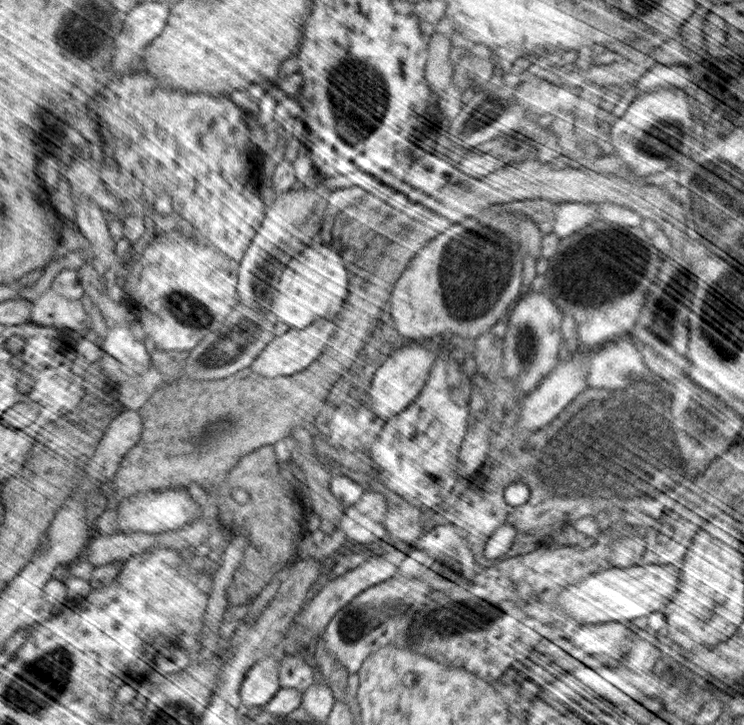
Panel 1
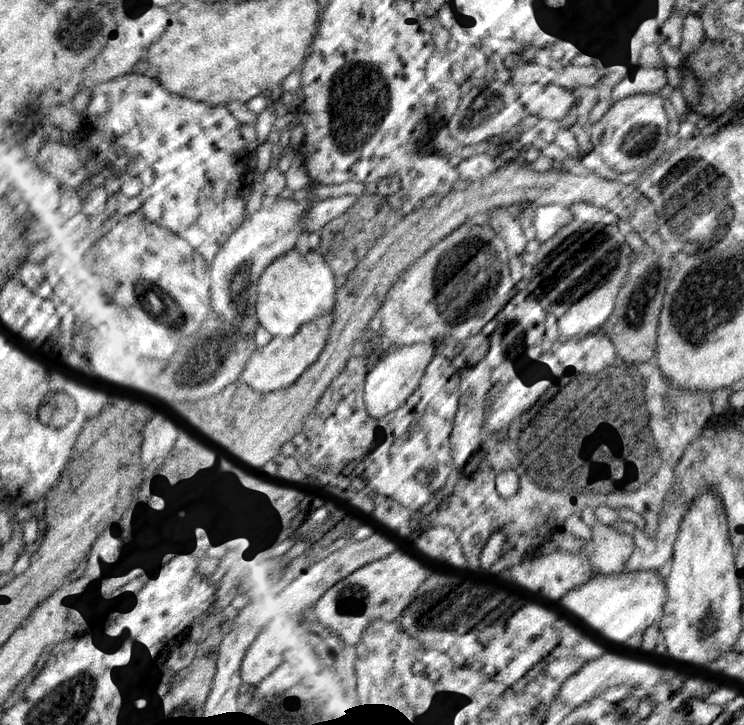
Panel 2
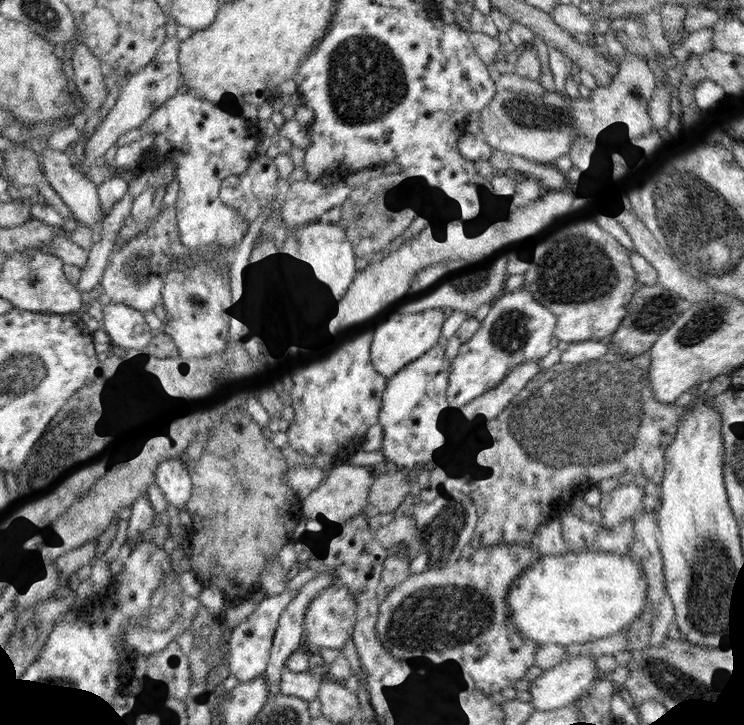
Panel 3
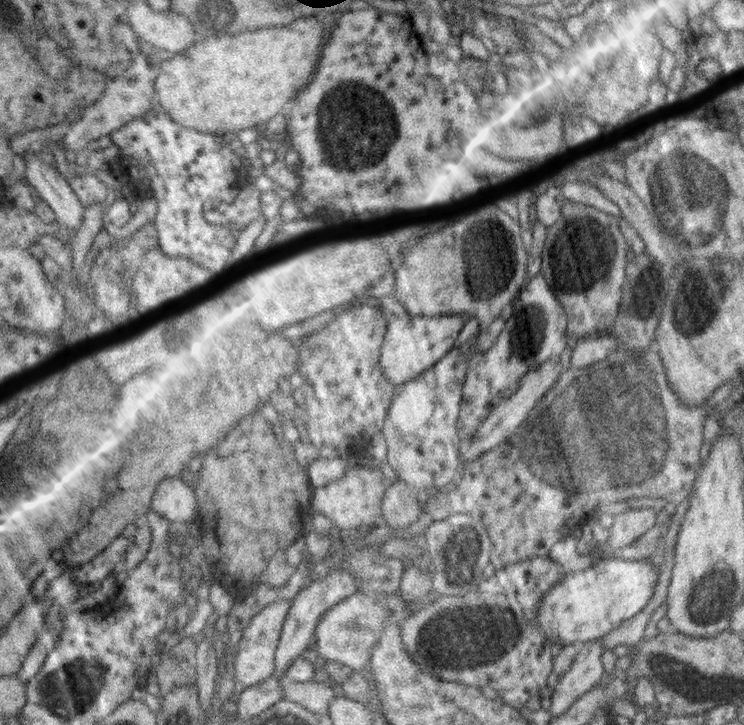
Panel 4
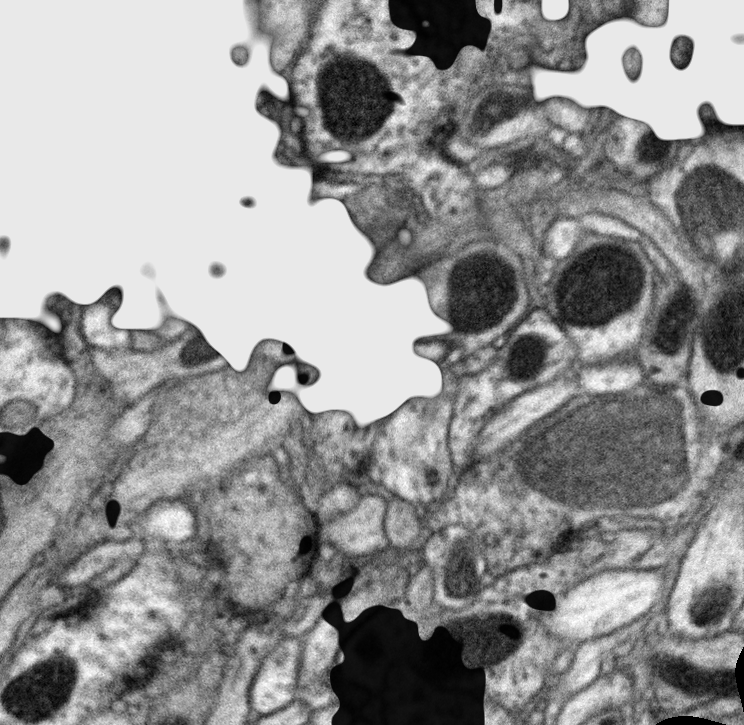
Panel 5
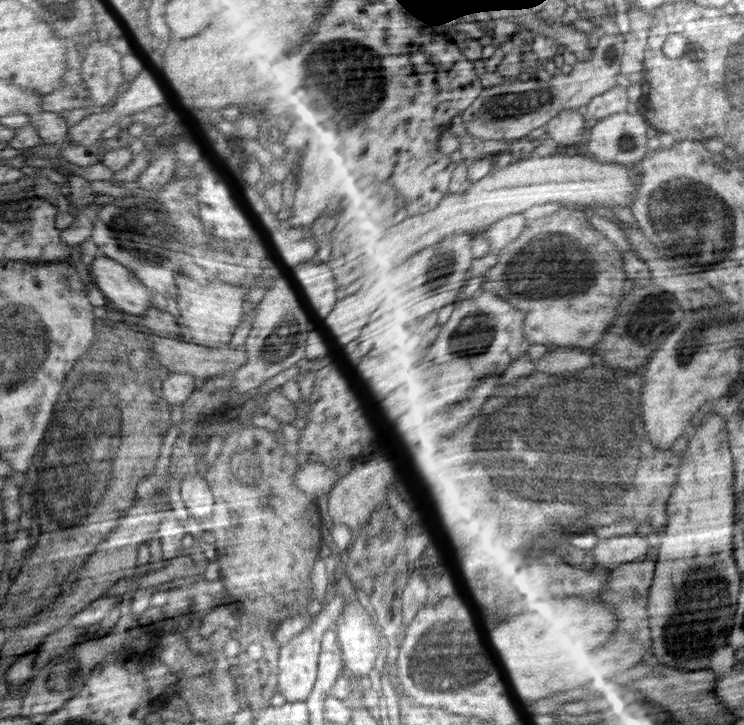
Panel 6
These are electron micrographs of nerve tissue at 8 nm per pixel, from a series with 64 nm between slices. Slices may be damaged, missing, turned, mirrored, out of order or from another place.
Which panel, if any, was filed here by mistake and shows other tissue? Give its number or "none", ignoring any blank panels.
none

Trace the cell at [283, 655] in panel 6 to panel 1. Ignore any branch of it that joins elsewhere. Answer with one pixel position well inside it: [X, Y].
[261, 683]

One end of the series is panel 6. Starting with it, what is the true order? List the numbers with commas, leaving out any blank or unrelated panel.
6, 3, 4, 5, 2, 1

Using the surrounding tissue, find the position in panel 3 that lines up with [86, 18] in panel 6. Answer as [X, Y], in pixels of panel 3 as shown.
[76, 34]

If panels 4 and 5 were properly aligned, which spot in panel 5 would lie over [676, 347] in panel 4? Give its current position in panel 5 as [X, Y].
[706, 382]

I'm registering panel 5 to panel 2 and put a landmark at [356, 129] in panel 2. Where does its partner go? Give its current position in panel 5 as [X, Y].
[355, 125]

